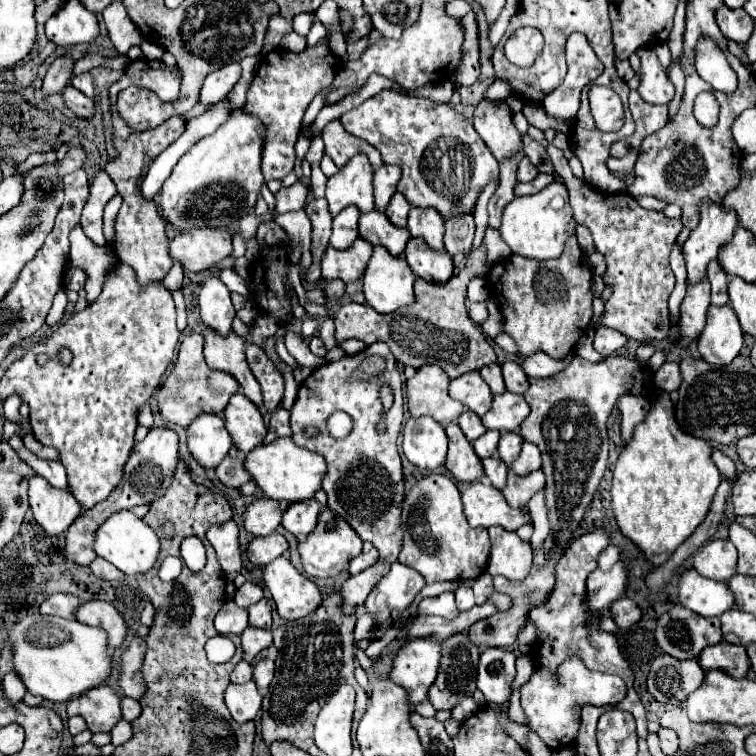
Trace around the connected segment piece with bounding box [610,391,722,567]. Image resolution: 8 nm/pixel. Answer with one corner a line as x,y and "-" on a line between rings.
666,391
658,393
646,419
636,427
632,441
622,449
618,463
614,467
614,479
612,479
612,489
610,489
612,515
616,519
620,533
628,537
644,553
650,565
658,567
666,563
670,555
676,551
676,547
684,543
684,539
688,539
692,531
696,531
696,527
704,521
704,515
708,515
708,507
722,481
716,465
710,459
710,451
712,451
710,443
680,431

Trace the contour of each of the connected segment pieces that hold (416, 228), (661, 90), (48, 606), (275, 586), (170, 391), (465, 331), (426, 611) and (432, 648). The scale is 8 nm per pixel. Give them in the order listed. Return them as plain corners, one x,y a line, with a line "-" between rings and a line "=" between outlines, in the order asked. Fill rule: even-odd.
410,209
408,217
408,231
412,237
422,237
430,249
444,251
444,221
434,209
=
640,47
636,53
640,55
640,61
642,61
642,67
640,67
642,83
638,87
638,93
642,95
642,99
652,105
670,103
674,99
674,85
670,83
664,69
660,67
656,53
648,47
=
56,593
52,597
48,597
42,605
40,605
40,613
42,615
56,615
56,617
64,617
64,619
74,619
76,607
80,607
80,599
74,595
64,595
64,593
=
278,557
264,567
264,581
272,593
276,611
284,621
306,617
322,603
320,589
298,573
286,557
=
188,335
184,337
184,341
180,343
180,351
178,351
178,359
174,361
174,369
170,371
170,375
166,375
166,379
160,385
158,391
158,413
166,423
174,423
180,427
188,427
198,415
202,413
214,413
214,415
222,415
228,399
238,391
238,383
236,379
232,379
232,375
220,373
220,371
212,371
202,355
202,345
204,345
204,337
202,335
=
480,245
472,251
472,255
468,255
466,265
460,269
460,273
456,273
446,285
436,285
424,279
416,279
414,303
408,307
400,307
394,313
380,315
370,305
344,303
332,317
336,323
336,341
356,338
367,346
383,341
390,347
398,363
412,365
414,369
434,363
442,367
450,379
456,379
470,371
480,371
484,365
496,363
496,353
492,345
486,341
480,325
476,325
468,317
466,287
474,277
484,279
490,267
492,265
486,259
484,245
-
420,319
426,323
420,323
=
442,593
438,597
428,597
422,599
418,605
418,615
438,615
448,621
456,619
458,609
454,603
454,593
=
412,639
408,641
392,661
390,679
404,687
410,695
410,705
420,703
428,695
428,687
434,683
440,665
440,643
436,639

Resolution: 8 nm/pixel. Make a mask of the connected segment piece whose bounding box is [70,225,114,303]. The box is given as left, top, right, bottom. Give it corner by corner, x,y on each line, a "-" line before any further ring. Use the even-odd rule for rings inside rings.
76,225
70,233
70,263
74,267
82,267
88,275
86,279
86,301
92,303
100,291
102,291
102,283
108,275
108,271
112,269
112,255
108,253
106,247
98,247
94,245
84,233
82,227

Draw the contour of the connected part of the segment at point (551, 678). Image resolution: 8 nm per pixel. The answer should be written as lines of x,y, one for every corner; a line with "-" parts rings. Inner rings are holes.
572,657
562,663
558,673
536,669
530,681
520,689
522,693
522,709
528,717
528,727
552,749
568,747
580,727
576,705
591,704
598,707
616,705
626,695
626,685
618,675
592,673
580,657

